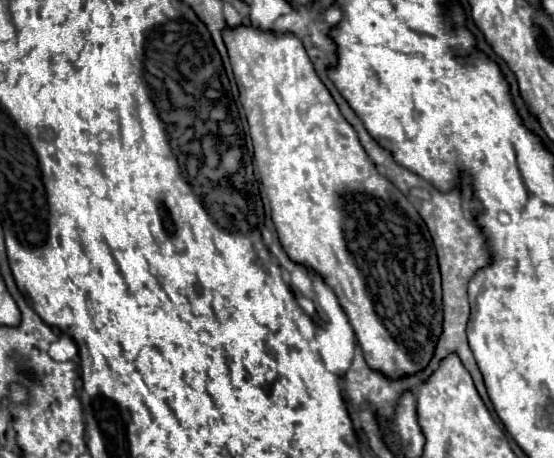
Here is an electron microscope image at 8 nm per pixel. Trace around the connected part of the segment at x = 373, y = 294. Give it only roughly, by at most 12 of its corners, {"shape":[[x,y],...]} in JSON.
{"shape":[[224,30],[288,258],[372,370],[428,366],[436,250],[294,34]]}

